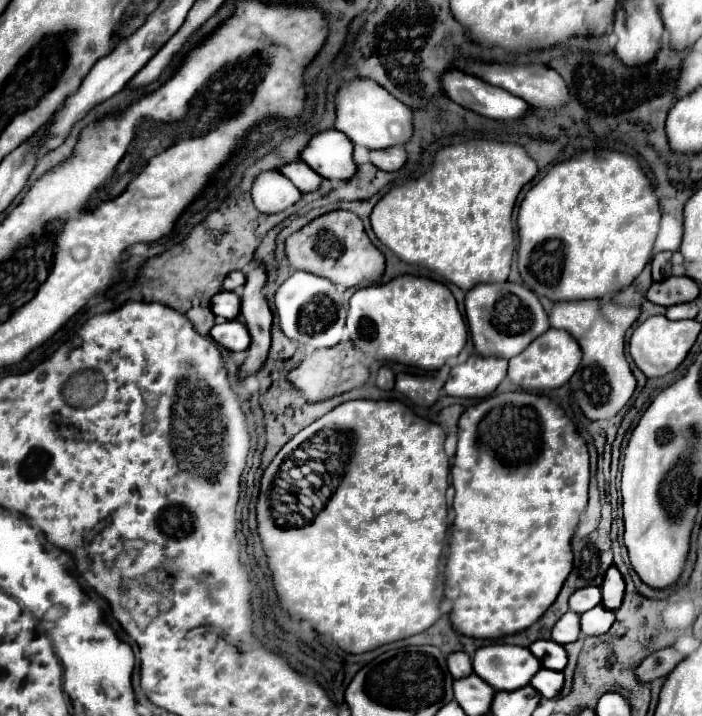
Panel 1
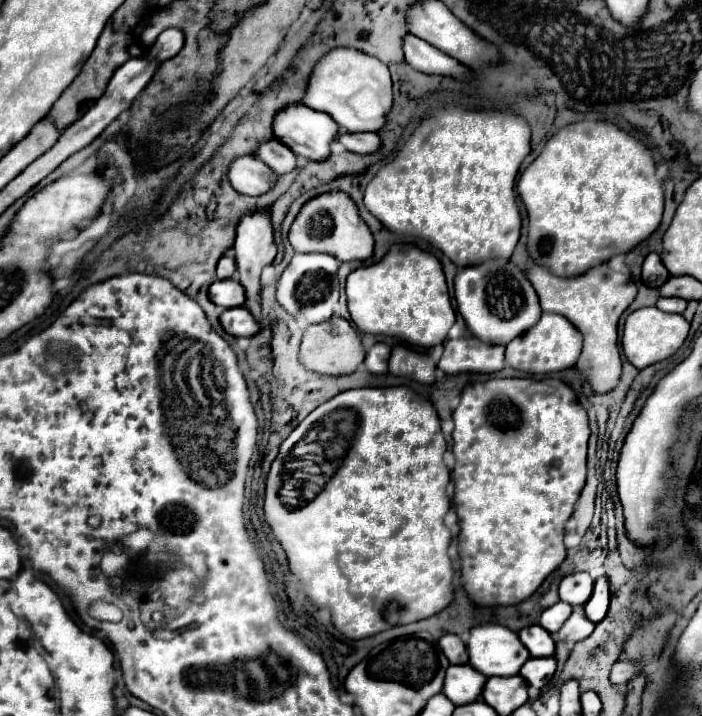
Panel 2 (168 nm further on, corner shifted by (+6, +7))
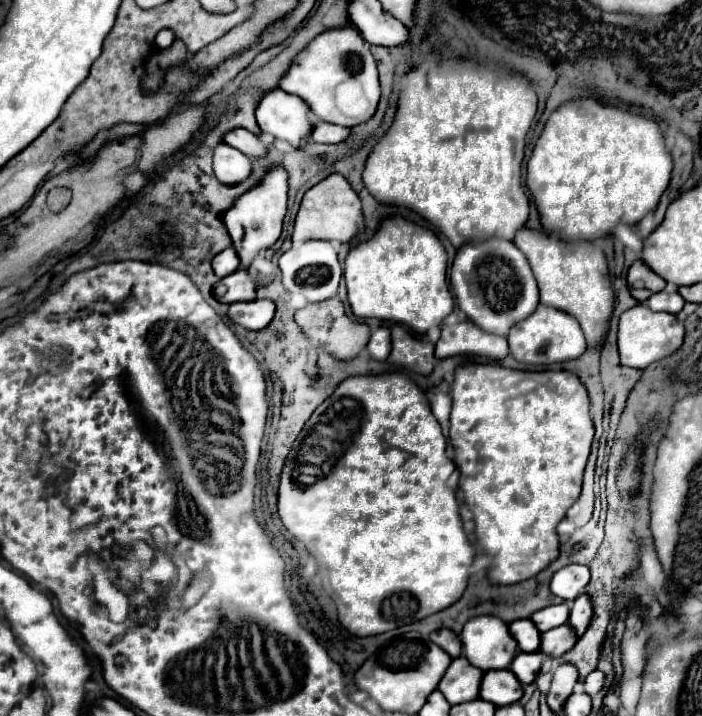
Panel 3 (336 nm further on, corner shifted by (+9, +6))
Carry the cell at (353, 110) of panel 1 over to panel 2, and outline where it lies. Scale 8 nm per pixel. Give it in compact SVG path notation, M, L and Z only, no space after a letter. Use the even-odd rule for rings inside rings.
M333 49L333 53L327 53L315 65L305 93L305 105L331 115L349 133L377 133L393 107L389 69L381 61L375 61L375 57L367 57L355 49Z

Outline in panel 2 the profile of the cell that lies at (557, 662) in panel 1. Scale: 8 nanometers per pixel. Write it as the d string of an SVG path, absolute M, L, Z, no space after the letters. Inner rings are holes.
M525 627L519 631L519 639L529 649L531 657L555 657L555 643L543 627Z

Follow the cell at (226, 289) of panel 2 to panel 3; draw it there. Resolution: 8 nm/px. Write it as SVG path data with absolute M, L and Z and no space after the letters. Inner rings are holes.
M236 270L234 274L218 280L214 284L214 298L224 304L246 302L256 298L256 282L248 270Z

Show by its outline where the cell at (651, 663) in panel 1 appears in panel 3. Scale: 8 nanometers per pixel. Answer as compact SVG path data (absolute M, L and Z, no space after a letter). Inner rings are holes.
M600 670L590 672L590 674L584 678L584 682L580 684L582 692L586 692L586 694L596 694L602 686L604 686L604 674L602 674Z

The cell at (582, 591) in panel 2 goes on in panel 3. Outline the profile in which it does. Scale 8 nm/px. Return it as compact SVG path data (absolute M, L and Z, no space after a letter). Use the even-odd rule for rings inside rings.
M568 564L564 568L560 568L554 576L552 576L552 582L550 582L550 590L572 602L576 596L580 596L584 592L584 586L588 584L590 580L590 570L588 566L582 566L582 564Z

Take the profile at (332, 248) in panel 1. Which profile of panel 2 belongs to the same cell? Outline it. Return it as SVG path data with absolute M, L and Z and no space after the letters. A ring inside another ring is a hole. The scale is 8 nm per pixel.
M341 191L323 193L307 201L289 229L289 243L297 253L327 253L343 263L367 261L373 255L371 231L359 217L357 205Z

